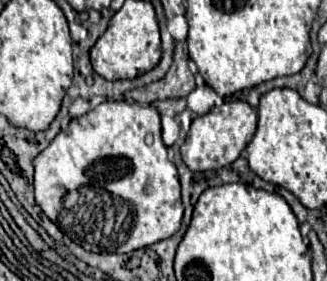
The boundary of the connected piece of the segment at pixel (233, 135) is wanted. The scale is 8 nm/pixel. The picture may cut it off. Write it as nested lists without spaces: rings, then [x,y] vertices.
[[[231,101],[219,107],[213,107],[207,115],[195,117],[187,133],[185,143],[181,145],[181,157],[191,171],[209,171],[231,165],[247,143],[253,139],[257,129],[257,113],[247,101]]]

